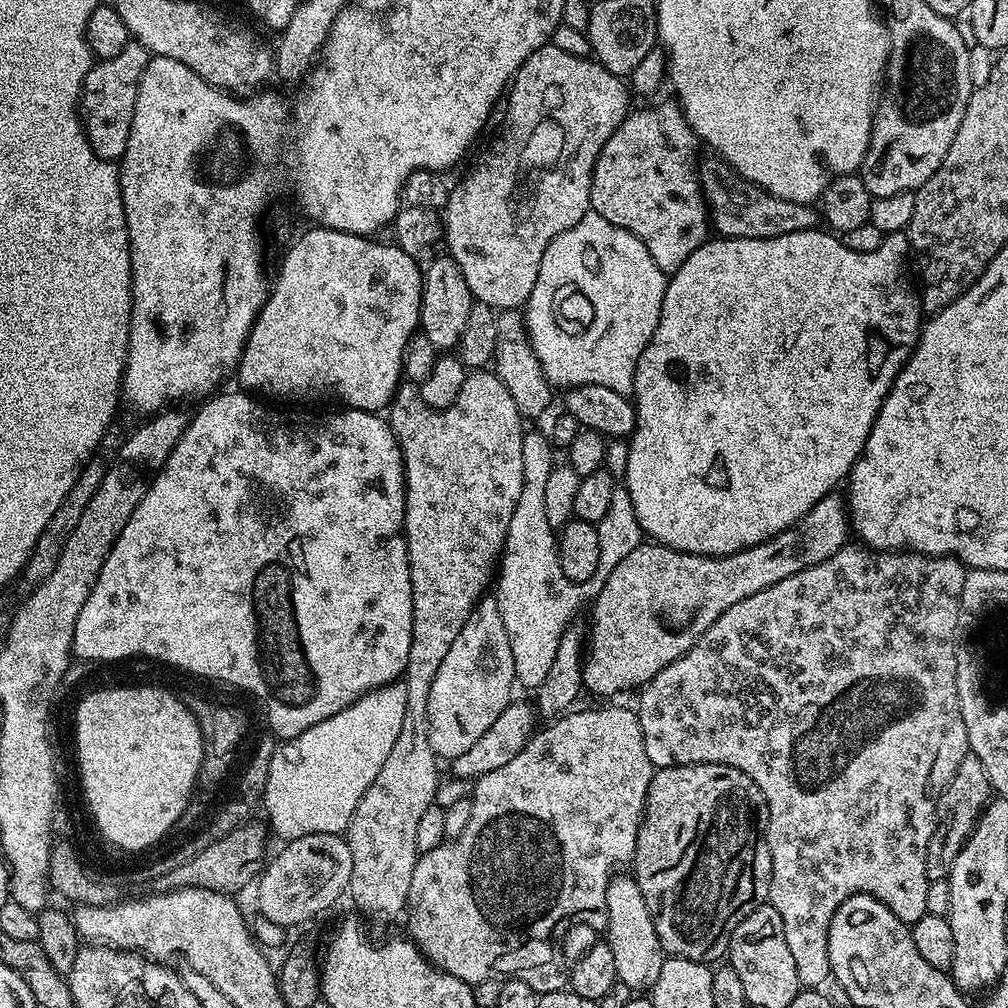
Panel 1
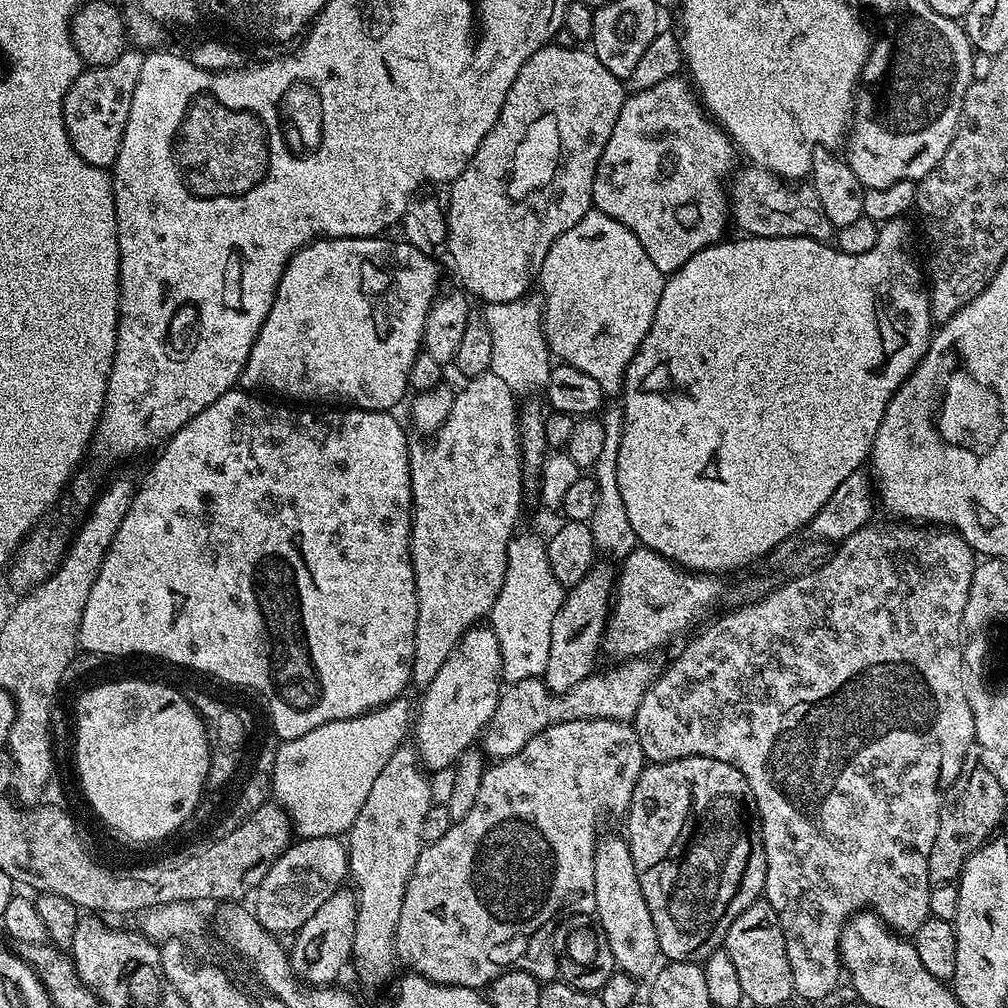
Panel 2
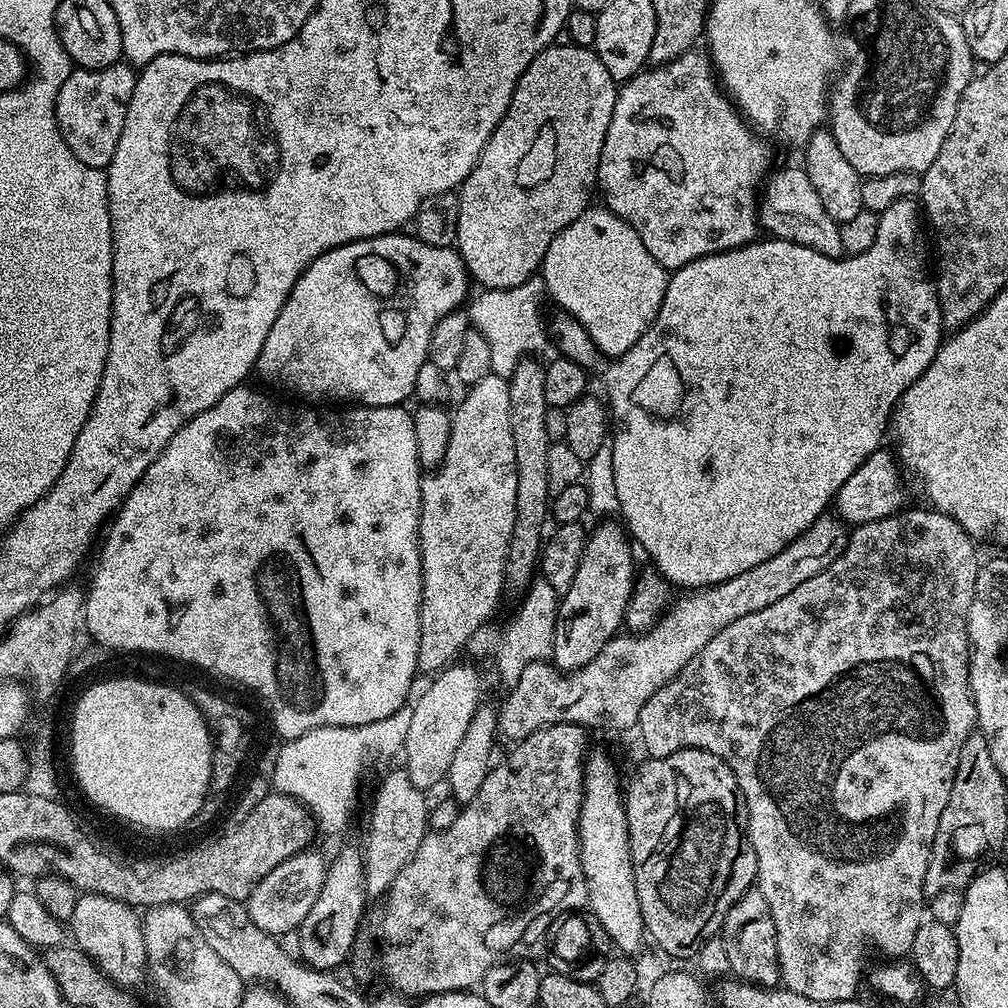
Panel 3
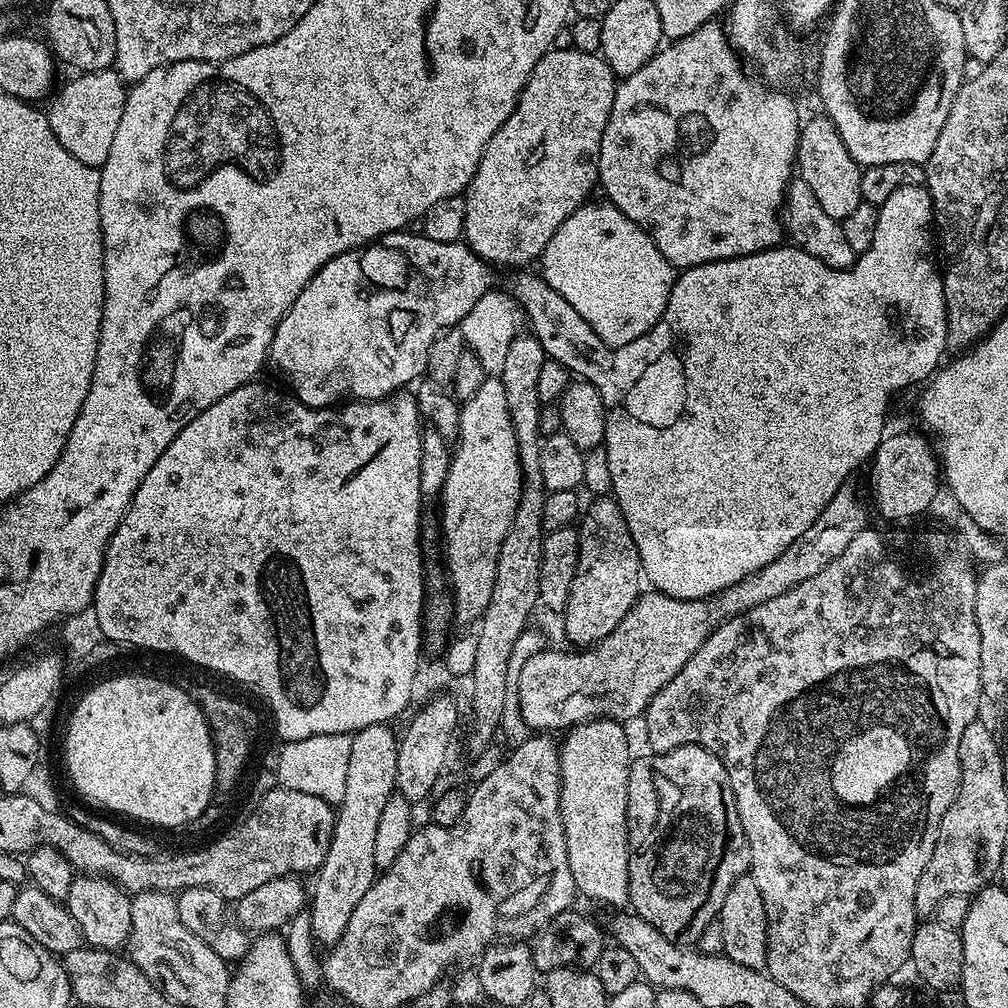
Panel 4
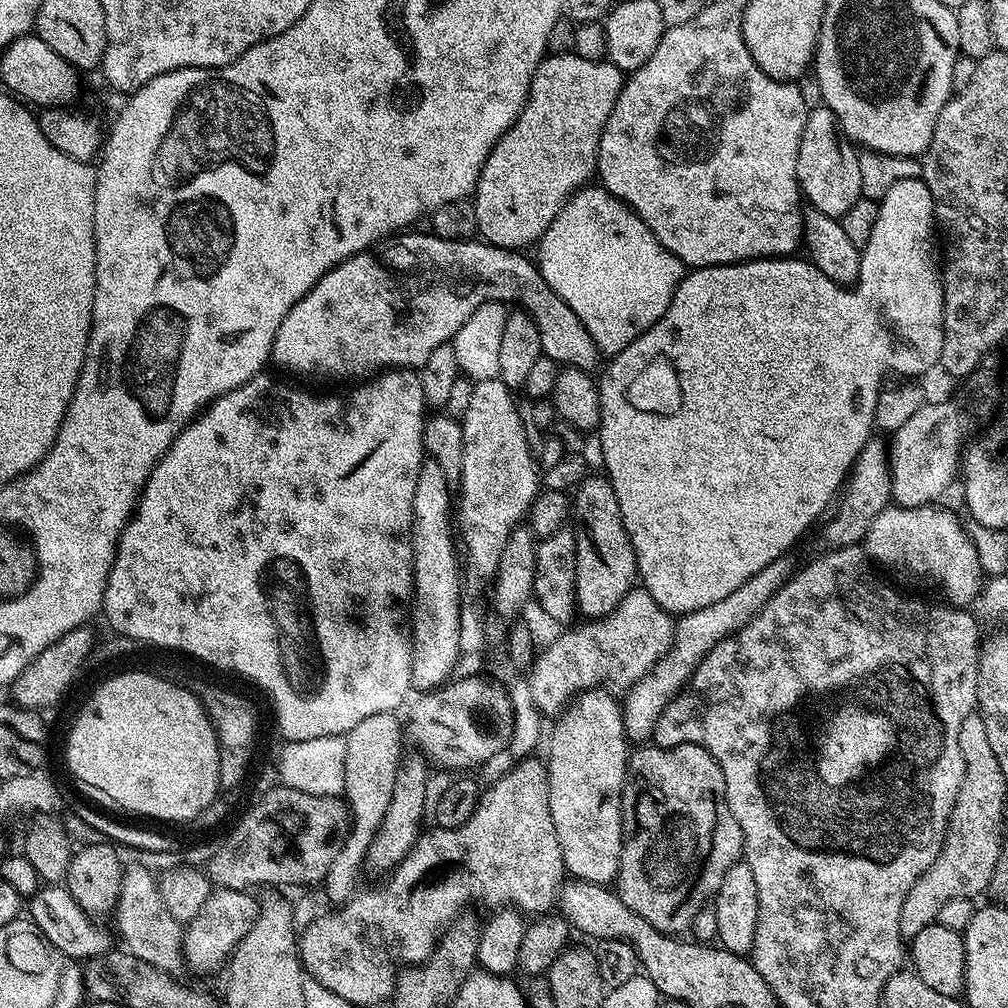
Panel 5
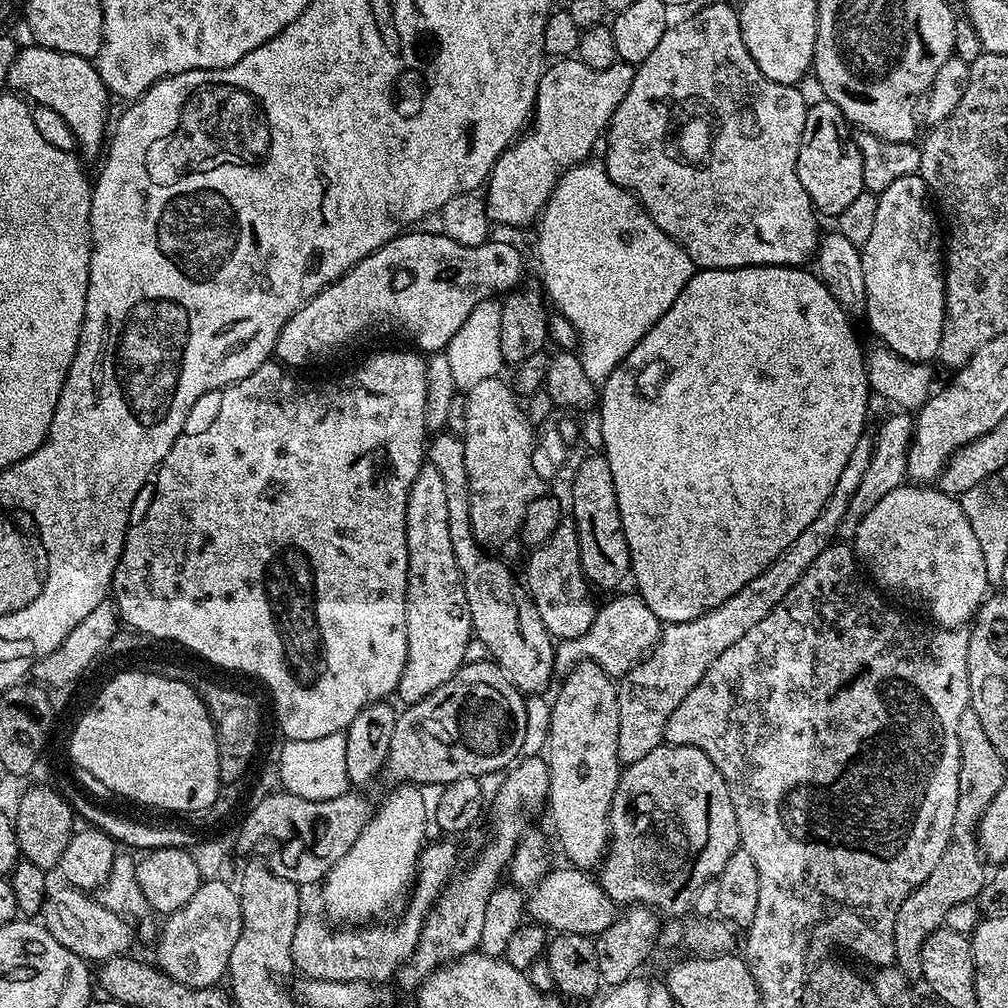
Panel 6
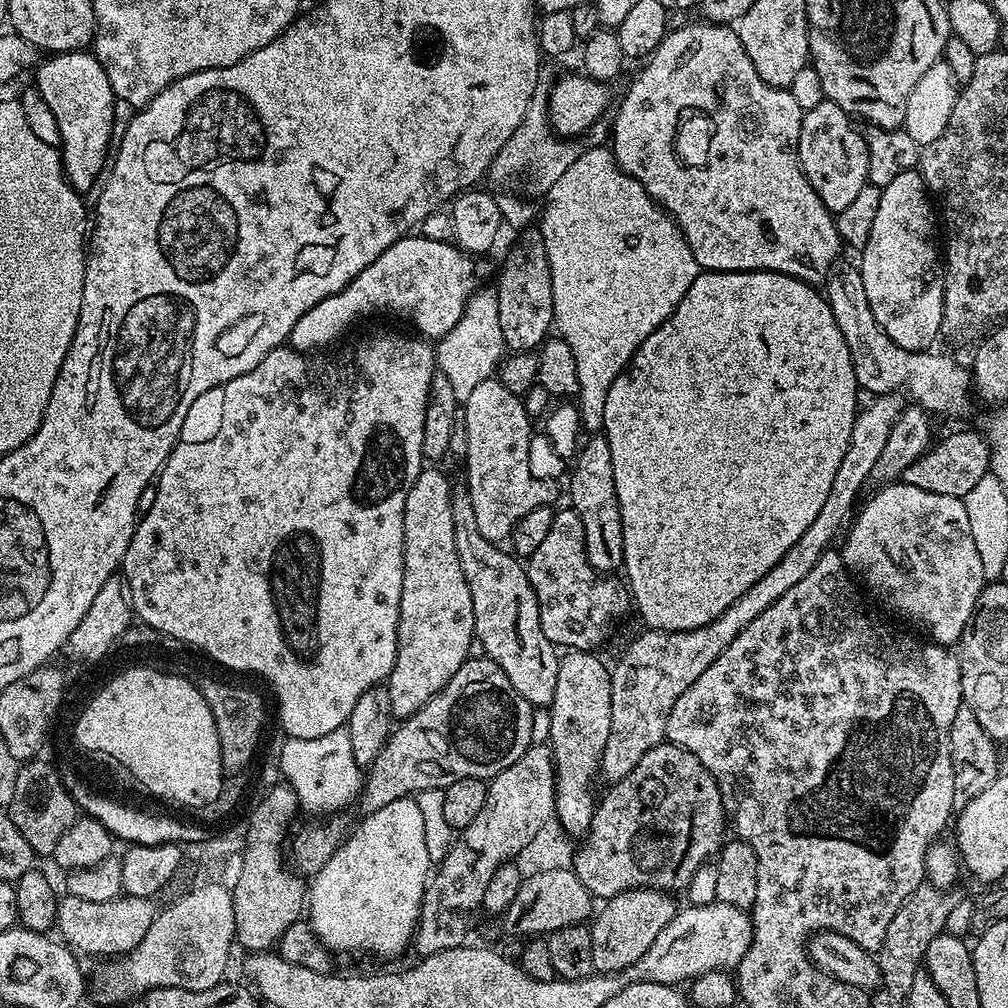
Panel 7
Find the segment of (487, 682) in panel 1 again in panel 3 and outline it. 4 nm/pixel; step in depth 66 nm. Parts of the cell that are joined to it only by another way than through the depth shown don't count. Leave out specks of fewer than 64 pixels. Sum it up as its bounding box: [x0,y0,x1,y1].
[402,663,482,790]

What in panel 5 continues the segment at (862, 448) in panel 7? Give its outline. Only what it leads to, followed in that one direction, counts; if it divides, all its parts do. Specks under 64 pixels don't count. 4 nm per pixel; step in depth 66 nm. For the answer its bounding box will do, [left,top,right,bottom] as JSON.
[622,554,792,741]

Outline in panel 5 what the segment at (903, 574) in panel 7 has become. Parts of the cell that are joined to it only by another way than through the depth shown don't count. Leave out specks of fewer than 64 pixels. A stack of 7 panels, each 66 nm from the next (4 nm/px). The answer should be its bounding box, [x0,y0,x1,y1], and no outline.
[862,503,986,606]

